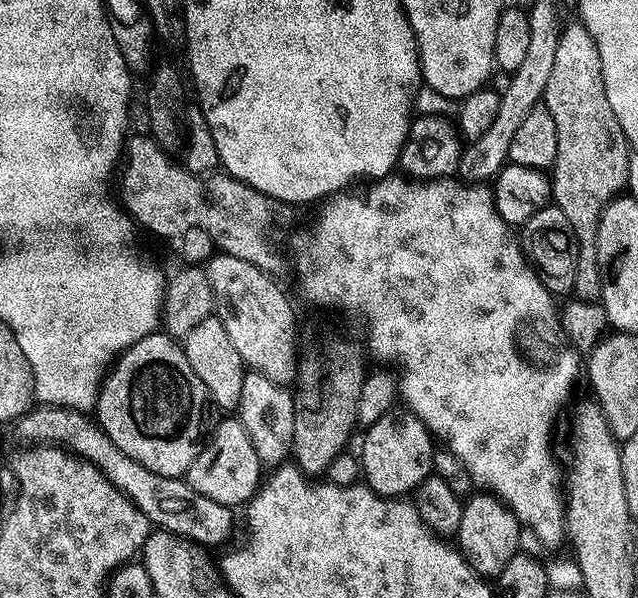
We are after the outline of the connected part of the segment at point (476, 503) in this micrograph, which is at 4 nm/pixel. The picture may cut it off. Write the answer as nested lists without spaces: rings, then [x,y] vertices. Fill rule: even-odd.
[[[472,493],[463,500],[462,525],[458,525],[454,539],[468,563],[480,575],[498,577],[502,569],[520,551],[522,524],[511,508],[493,493]]]

